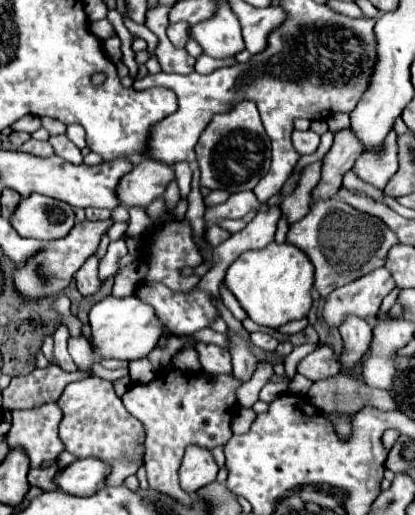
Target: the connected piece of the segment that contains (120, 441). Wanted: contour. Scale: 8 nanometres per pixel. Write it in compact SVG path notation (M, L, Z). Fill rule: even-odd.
M98 376L72 382L64 388L56 404L64 412L60 422L60 438L68 452L72 452L76 458L94 456L108 462L112 466L112 474L106 480L108 486L120 486L130 474L136 474L144 456L144 428L132 414L126 412L122 400L112 388L112 382Z

